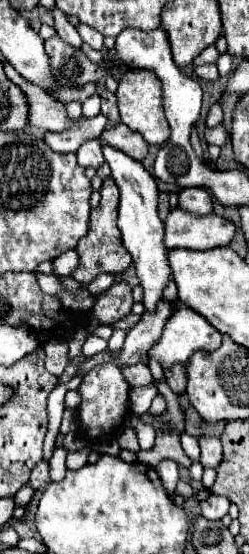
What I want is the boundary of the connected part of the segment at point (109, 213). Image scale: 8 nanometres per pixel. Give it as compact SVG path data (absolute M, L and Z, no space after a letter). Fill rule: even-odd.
M106 177L100 189L100 205L96 209L92 209L90 213L90 231L86 237L82 237L82 241L78 241L76 251L80 253L80 267L72 273L72 277L80 283L90 283L96 275L100 273L112 273L118 275L124 269L128 269L128 265L132 263L130 253L126 251L124 243L122 243L122 235L120 229L116 225L116 215L118 215L118 201L120 201L120 191L118 185L114 183L112 177Z

